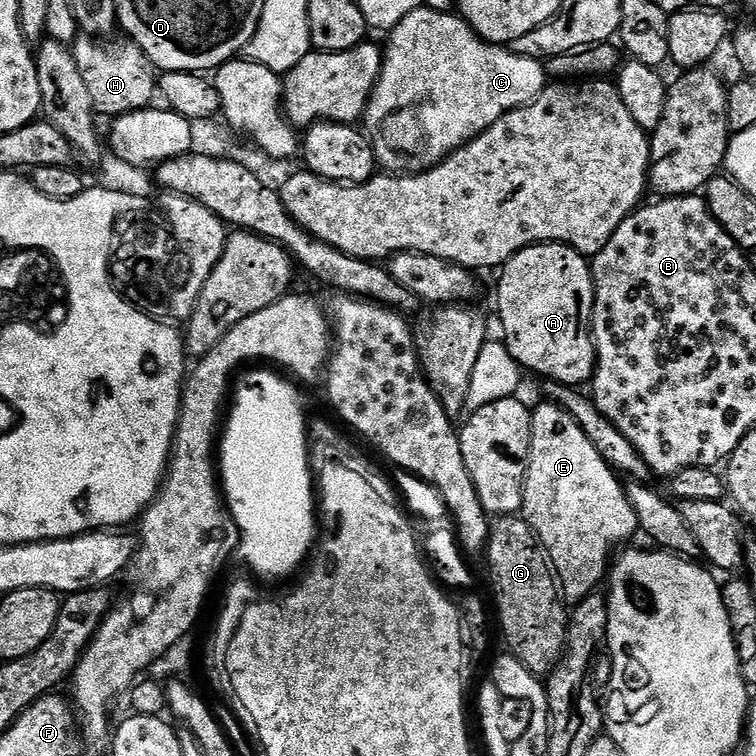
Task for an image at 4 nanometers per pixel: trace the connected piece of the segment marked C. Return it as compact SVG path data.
M419 7L387 37L384 64L368 99L362 128L372 146L377 165L388 174L411 174L433 168L449 152L457 152L494 126L508 112L531 104L546 87L546 68L539 60L520 56L511 47L488 44L459 15Z

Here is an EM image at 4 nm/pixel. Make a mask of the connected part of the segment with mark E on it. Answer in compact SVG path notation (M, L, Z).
M551 402L543 403L531 409L532 448L528 451L528 472L524 475L522 515L547 555L563 599L575 602L601 587L610 568L612 547L637 535L638 525L621 477L613 472L602 454L594 450L594 442L582 434L578 422L574 422L565 408Z

